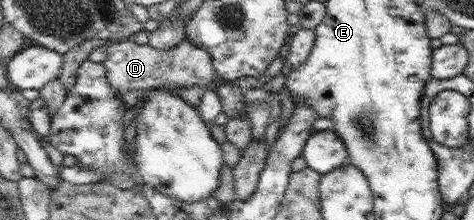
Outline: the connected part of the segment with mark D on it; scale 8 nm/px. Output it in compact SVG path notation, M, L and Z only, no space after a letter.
M186 37L179 45L172 47L172 49L166 49L166 51L158 51L158 49L154 49L150 45L136 44L132 39L122 41L122 43L115 41L109 44L108 57L106 57L102 65L106 68L108 81L119 95L123 95L130 90L141 93L156 87L206 87L216 77L210 53L200 49L200 47L196 47L196 45L192 45Z

